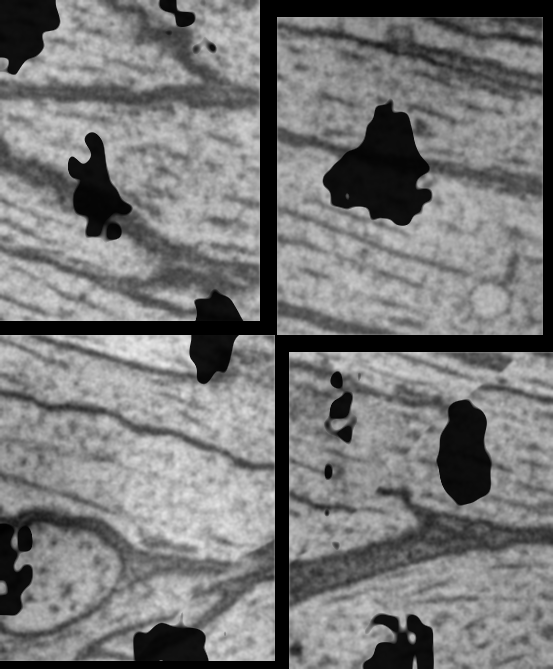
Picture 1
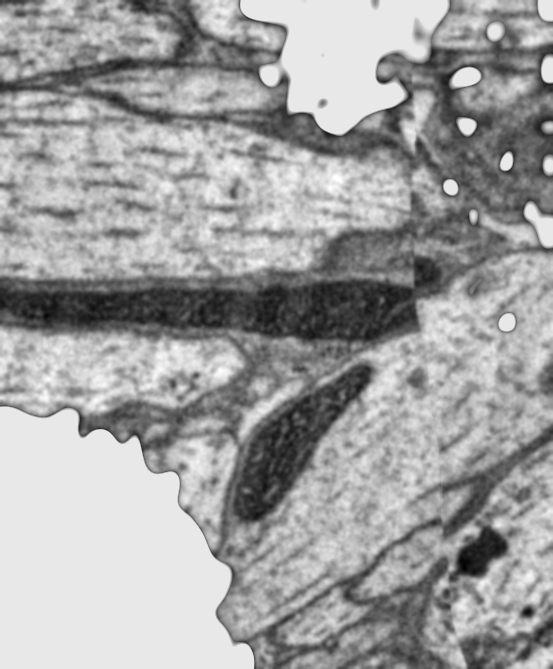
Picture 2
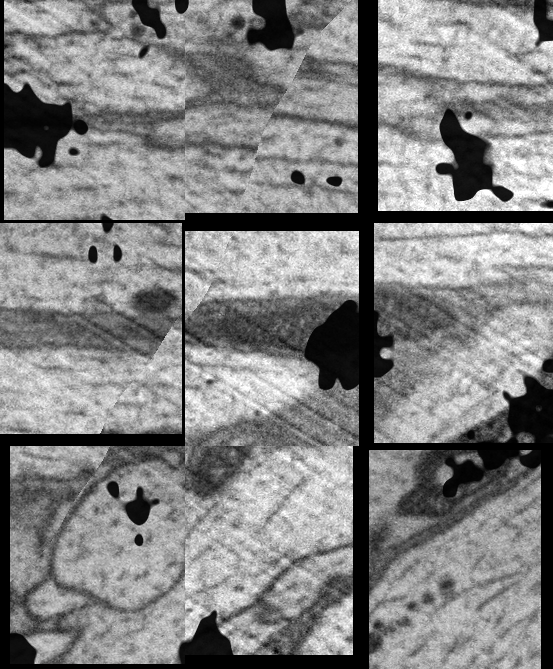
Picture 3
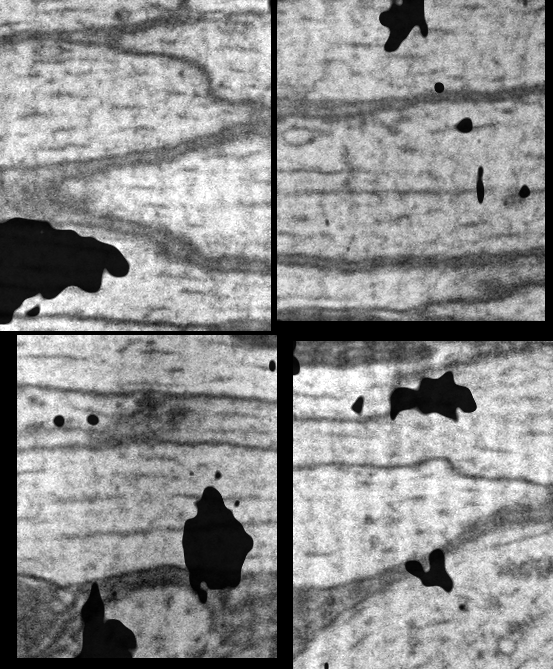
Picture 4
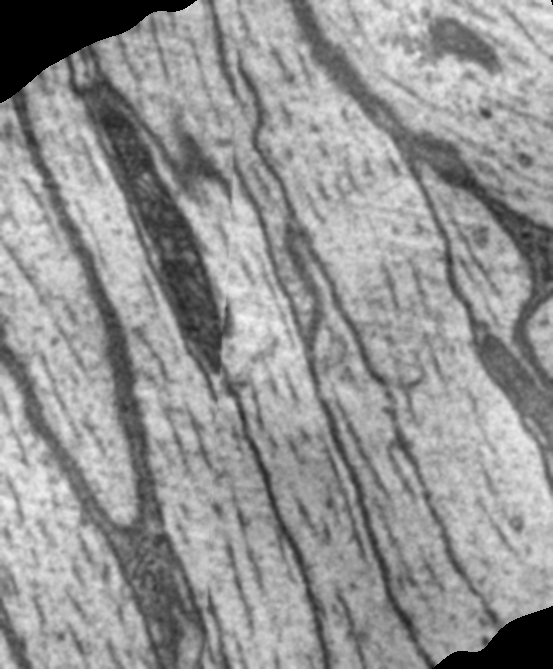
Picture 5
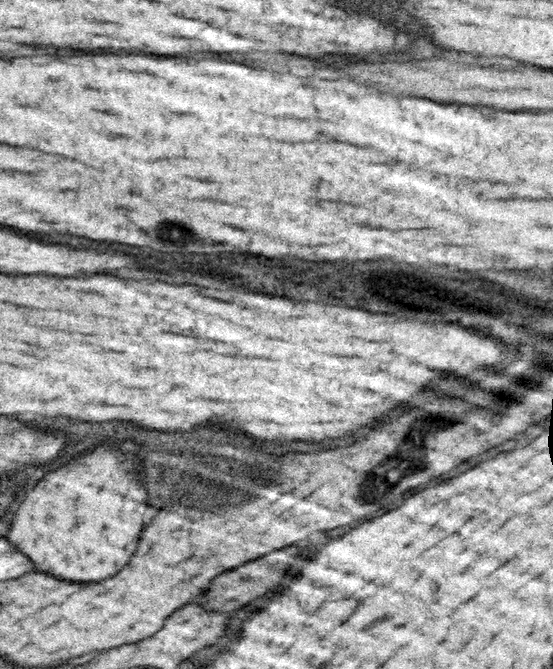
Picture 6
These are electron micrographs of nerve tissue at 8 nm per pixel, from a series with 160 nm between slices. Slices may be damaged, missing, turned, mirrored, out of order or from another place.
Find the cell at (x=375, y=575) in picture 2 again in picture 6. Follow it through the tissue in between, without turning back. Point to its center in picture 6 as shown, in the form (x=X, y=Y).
(x=234, y=591)

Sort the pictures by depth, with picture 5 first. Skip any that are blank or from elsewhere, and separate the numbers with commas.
5, 4, 1, 6, 3, 2

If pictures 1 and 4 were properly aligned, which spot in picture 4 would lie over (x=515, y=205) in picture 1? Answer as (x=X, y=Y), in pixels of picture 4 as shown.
(x=475, y=105)

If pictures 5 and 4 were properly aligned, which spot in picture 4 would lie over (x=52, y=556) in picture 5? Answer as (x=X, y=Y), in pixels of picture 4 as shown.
(x=175, y=111)

